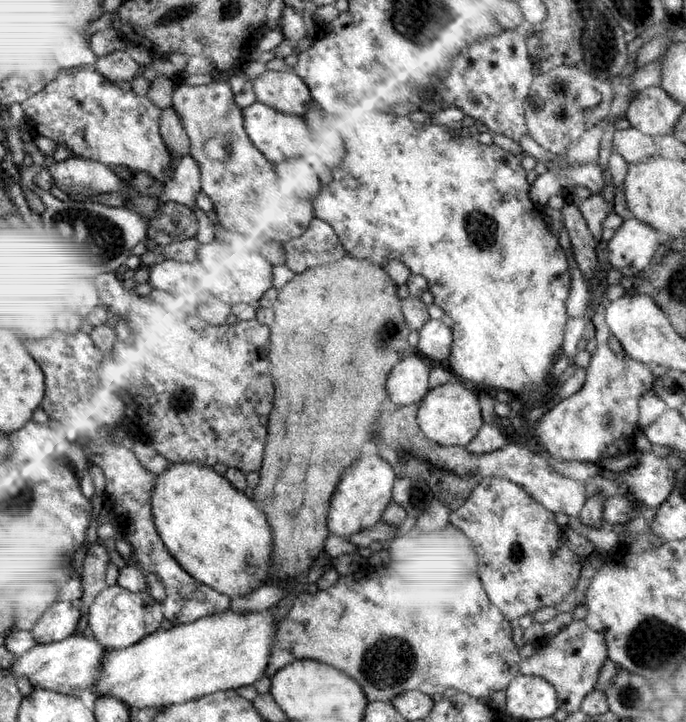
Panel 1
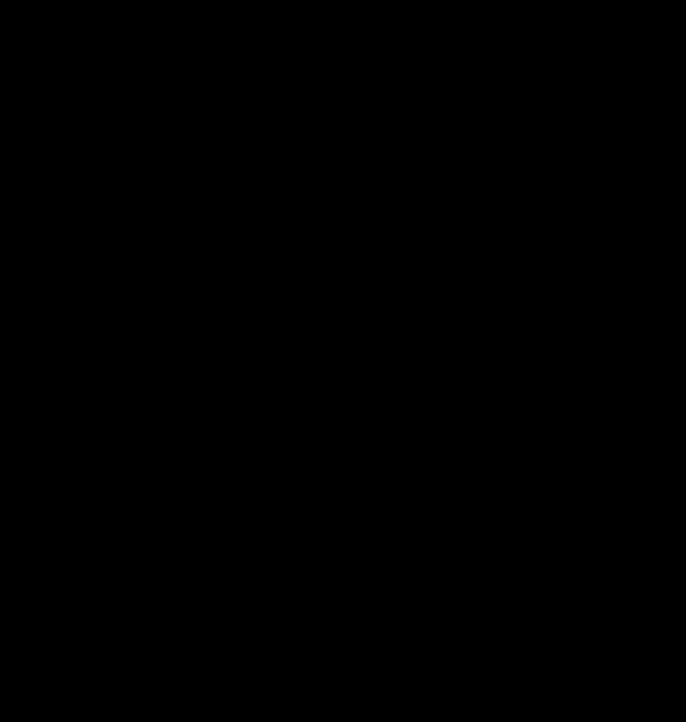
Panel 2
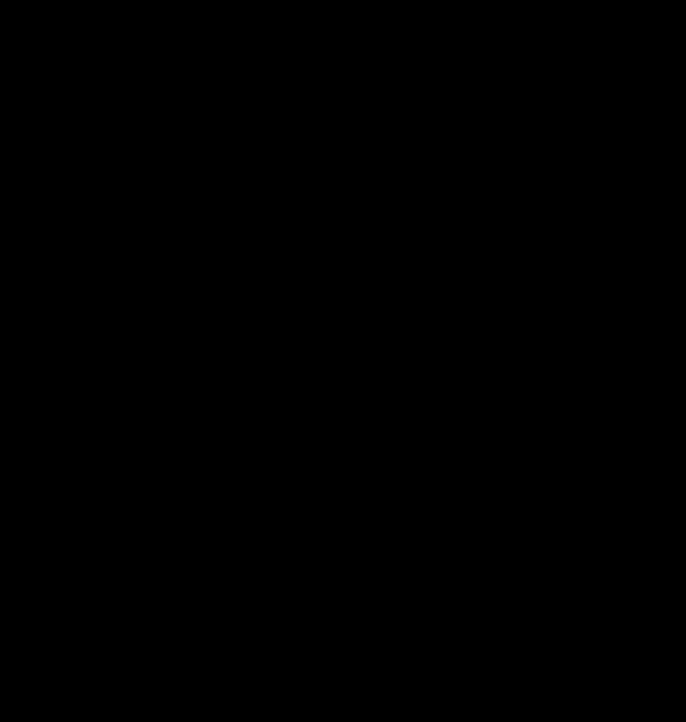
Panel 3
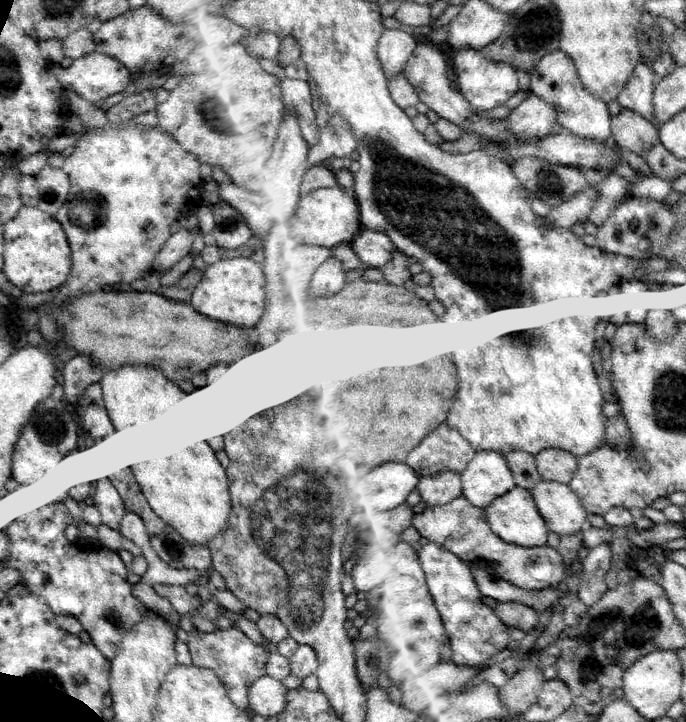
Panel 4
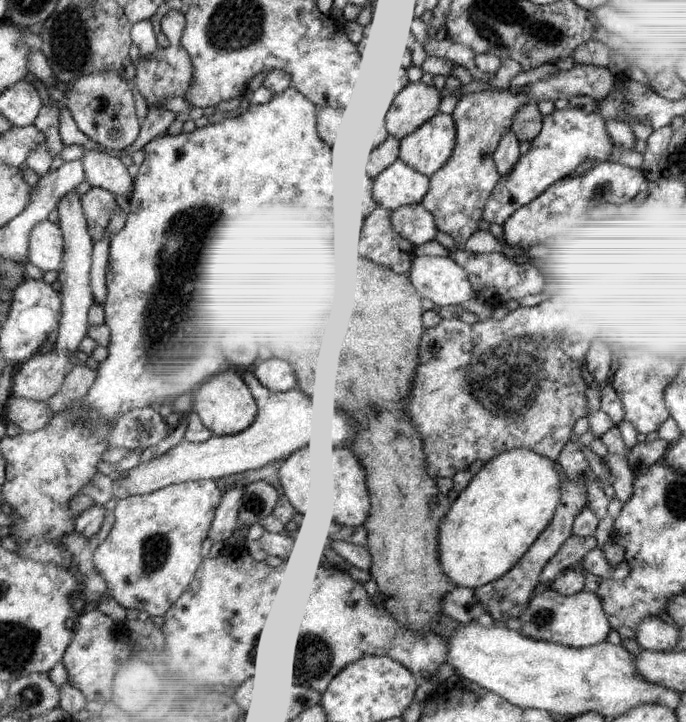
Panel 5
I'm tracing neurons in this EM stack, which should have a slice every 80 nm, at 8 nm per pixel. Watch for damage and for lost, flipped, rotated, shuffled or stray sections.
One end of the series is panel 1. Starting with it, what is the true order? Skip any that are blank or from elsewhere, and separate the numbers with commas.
1, 5, 4

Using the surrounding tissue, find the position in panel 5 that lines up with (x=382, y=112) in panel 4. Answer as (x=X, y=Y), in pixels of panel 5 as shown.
(x=102, y=397)

